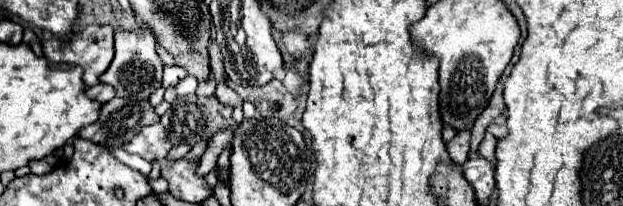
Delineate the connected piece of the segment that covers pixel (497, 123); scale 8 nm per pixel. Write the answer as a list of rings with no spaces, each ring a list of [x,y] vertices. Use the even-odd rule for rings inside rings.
[[[501,115],[501,117],[497,117],[491,125],[489,125],[489,129],[487,129],[491,135],[495,135],[497,139],[503,139],[505,135],[507,135],[507,125],[505,125],[505,115]]]

